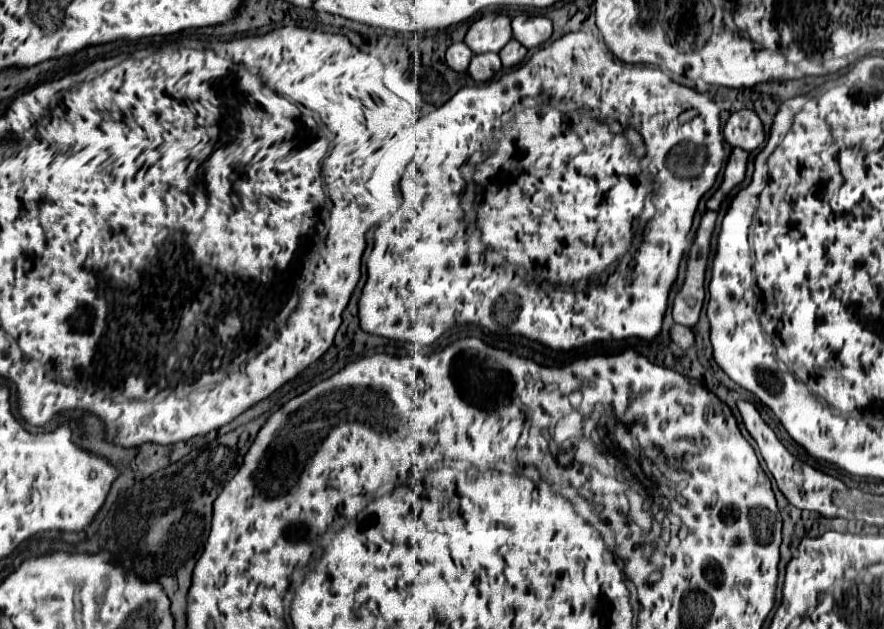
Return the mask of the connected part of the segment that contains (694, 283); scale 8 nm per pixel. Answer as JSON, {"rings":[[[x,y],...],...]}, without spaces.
{"rings":[[[707,210],[699,222],[695,238],[689,248],[685,280],[673,300],[673,320],[683,326],[695,326],[703,308],[703,280],[705,280],[705,264],[709,256],[709,238],[717,220],[717,212]]]}

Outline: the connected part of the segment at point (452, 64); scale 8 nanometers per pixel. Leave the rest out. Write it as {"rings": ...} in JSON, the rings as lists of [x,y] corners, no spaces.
{"rings":[[[457,42],[453,46],[449,46],[447,50],[447,56],[445,56],[445,62],[451,70],[455,72],[465,72],[469,68],[469,62],[471,62],[473,54],[469,52],[467,44],[465,42]]]}

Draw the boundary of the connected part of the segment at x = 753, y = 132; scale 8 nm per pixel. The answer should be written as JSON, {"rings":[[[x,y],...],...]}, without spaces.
{"rings":[[[741,110],[741,112],[731,114],[731,118],[727,120],[723,128],[723,134],[729,146],[737,146],[747,152],[755,150],[757,146],[765,142],[763,124],[753,110]]]}

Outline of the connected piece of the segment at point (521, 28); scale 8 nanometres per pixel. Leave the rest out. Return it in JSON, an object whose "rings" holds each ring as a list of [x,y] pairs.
{"rings":[[[515,16],[511,28],[513,28],[513,38],[527,50],[539,48],[543,42],[549,40],[553,32],[551,20],[543,16]]]}

